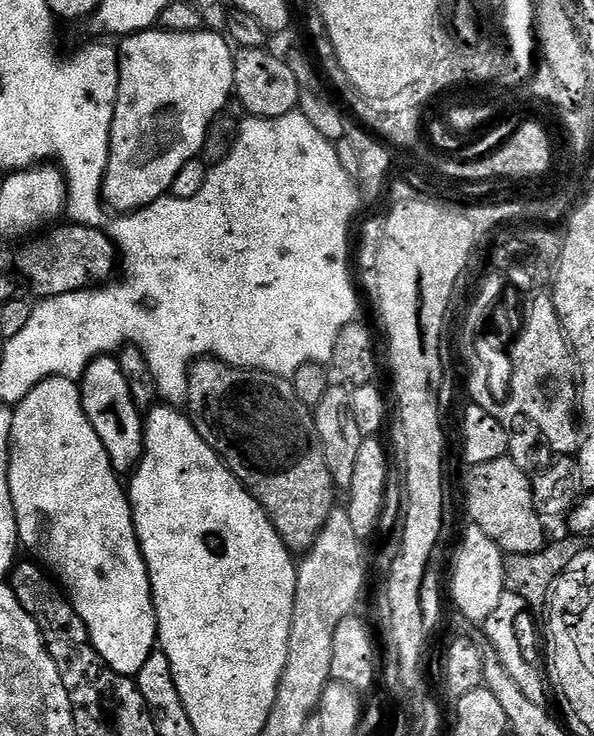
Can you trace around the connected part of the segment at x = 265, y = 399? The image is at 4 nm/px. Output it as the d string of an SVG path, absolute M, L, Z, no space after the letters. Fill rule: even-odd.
M205 358L196 361L188 370L187 404L186 415L192 421L194 430L198 430L206 446L220 455L225 466L242 482L244 489L264 507L264 513L270 518L274 530L278 530L289 552L307 552L337 503L338 492L330 478L324 453L318 447L313 409L303 404L298 394L294 394L291 379Z

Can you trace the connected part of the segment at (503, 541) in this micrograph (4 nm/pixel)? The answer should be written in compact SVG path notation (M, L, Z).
M511 455L492 462L471 465L467 469L468 481L464 484L464 504L473 525L486 534L505 554L530 554L544 547L544 524L534 506L532 476L524 473L512 461Z

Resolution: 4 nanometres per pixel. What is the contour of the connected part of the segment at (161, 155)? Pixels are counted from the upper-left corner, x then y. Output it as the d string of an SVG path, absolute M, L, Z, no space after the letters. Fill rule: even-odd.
M149 30L123 37L118 55L120 81L102 199L113 213L123 214L169 195L178 170L203 153L210 126L234 96L234 48L219 32Z

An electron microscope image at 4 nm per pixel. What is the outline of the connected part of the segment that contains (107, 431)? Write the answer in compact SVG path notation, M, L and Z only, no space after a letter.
M102 354L89 364L84 377L78 383L86 418L90 418L90 426L94 426L98 438L102 438L102 446L106 446L112 469L117 474L131 473L139 464L140 455L144 452L145 417L130 394L128 379L126 374L122 374L119 359L112 354Z

